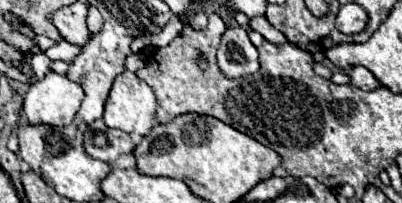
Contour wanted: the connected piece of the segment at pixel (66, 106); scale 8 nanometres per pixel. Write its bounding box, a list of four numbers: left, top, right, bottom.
[24,72,84,126]

